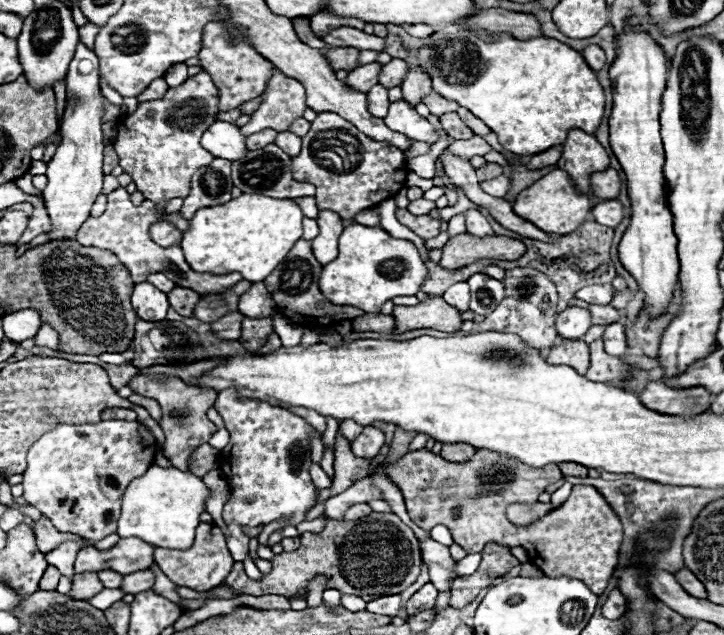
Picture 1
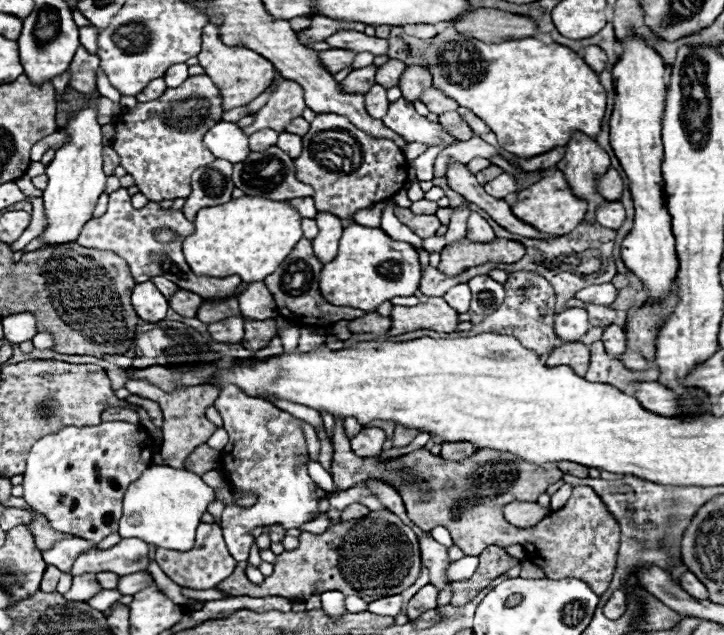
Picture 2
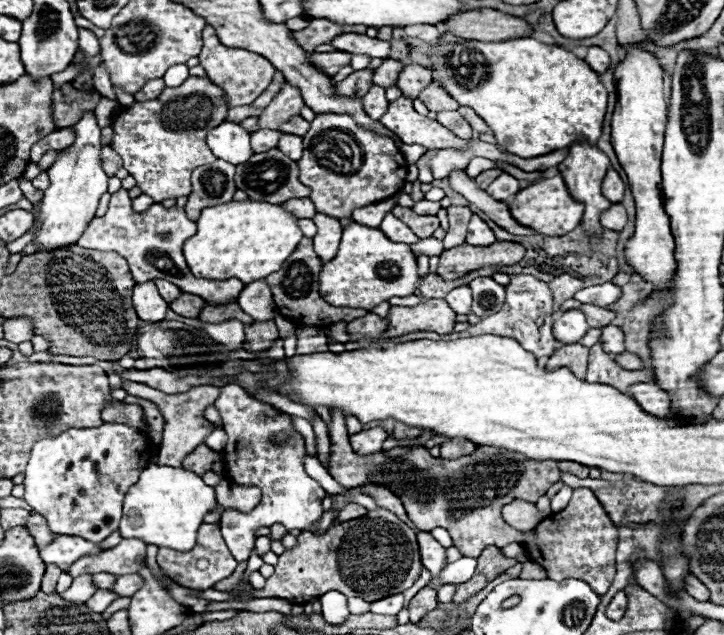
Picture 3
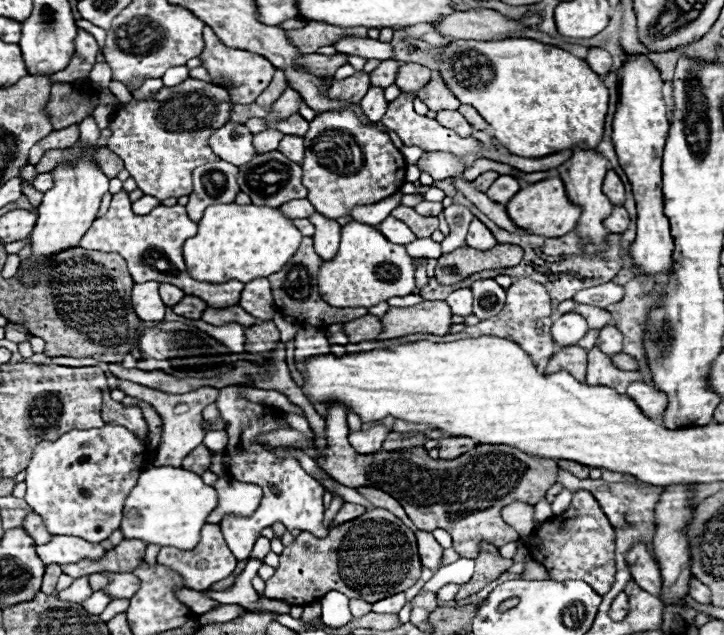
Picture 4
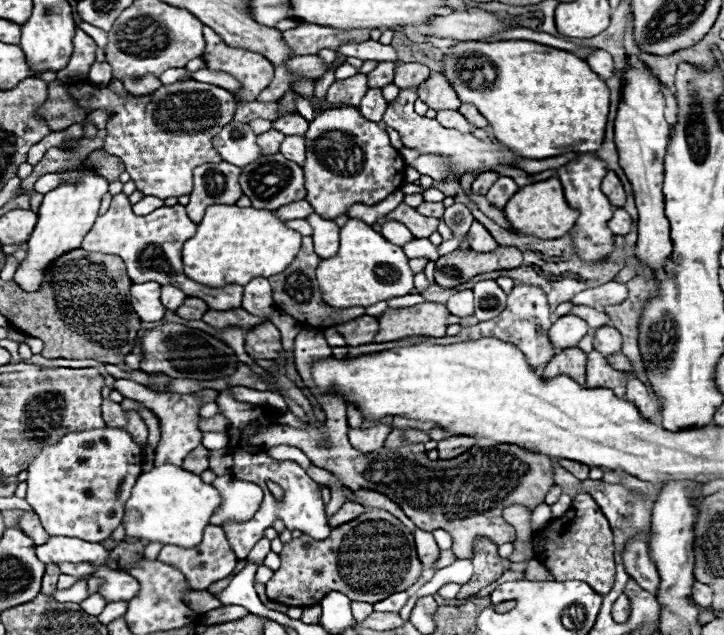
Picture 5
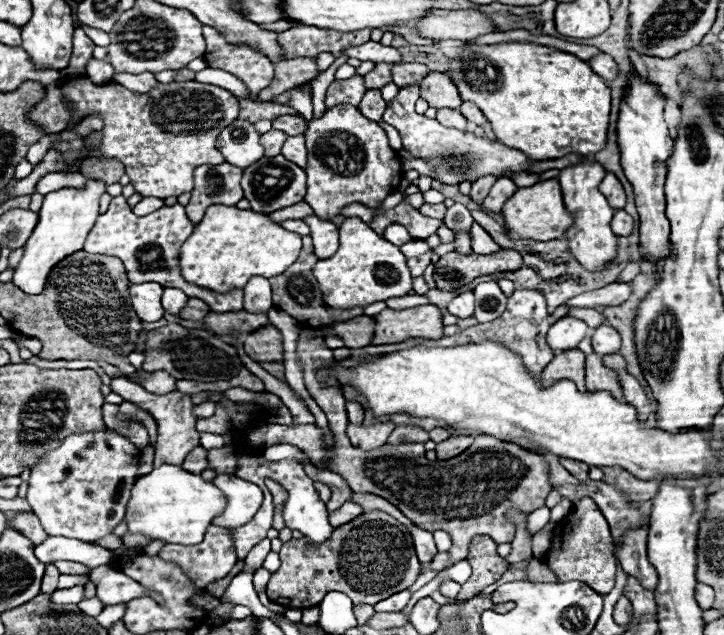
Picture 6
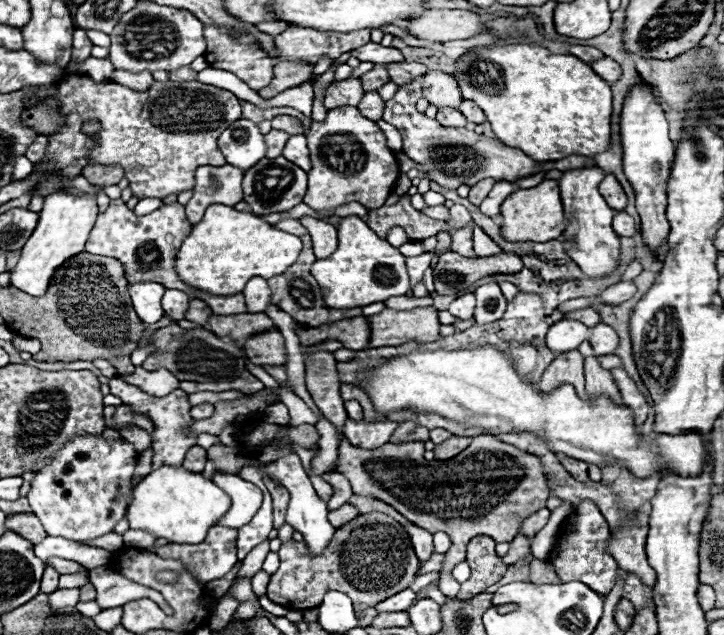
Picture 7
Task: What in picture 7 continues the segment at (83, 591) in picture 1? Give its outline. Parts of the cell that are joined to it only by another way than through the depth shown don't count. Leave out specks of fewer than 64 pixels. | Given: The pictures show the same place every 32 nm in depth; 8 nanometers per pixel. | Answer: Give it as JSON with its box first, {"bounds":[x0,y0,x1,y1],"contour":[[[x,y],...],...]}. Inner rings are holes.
{"bounds":[50,588,80,608],"contour":[[[58,588],[50,594],[50,606],[52,608],[64,608],[64,606],[76,606],[80,602],[80,588]]]}

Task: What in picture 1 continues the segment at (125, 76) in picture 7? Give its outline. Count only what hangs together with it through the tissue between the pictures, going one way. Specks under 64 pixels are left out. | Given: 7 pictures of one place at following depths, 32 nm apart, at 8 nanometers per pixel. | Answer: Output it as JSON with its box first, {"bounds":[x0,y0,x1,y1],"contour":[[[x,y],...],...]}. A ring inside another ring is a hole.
{"bounds":[138,78,168,102],"contour":[[[160,78],[160,80],[154,80],[140,96],[138,96],[138,100],[140,102],[148,102],[148,100],[160,100],[166,92],[168,92],[168,84],[166,84],[166,80],[164,78]]]}

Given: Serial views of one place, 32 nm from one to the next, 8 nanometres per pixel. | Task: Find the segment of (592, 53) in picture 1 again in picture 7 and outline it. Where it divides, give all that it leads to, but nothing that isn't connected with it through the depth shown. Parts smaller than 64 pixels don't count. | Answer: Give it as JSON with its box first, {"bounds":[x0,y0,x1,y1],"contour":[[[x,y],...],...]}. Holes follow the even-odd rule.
{"bounds":[590,56,622,82],"contour":[[[602,56],[600,60],[592,62],[590,66],[592,66],[594,72],[596,72],[598,76],[602,76],[606,82],[616,82],[616,80],[620,78],[620,74],[622,74],[620,66],[618,66],[612,58],[608,58],[608,56]]]}

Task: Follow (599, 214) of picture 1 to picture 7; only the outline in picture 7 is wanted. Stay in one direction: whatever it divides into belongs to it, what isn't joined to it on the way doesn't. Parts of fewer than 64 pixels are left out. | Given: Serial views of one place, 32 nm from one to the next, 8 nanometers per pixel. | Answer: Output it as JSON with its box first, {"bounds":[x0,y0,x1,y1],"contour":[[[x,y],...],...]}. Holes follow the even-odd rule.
{"bounds":[612,212,636,236],"contour":[[[616,212],[614,220],[612,220],[612,228],[618,236],[634,236],[634,232],[636,232],[634,218],[628,216],[626,212]]]}

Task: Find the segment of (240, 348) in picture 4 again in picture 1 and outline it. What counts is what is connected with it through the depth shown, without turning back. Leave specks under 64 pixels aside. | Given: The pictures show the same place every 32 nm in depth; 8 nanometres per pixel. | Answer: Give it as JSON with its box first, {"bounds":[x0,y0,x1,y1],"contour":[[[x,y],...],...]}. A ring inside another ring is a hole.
{"bounds":[212,312,242,340],"contour":[[[228,312],[226,316],[222,316],[220,320],[216,320],[212,324],[212,330],[216,332],[218,338],[226,338],[226,340],[238,340],[240,338],[240,322],[242,322],[242,314],[236,312]]]}

